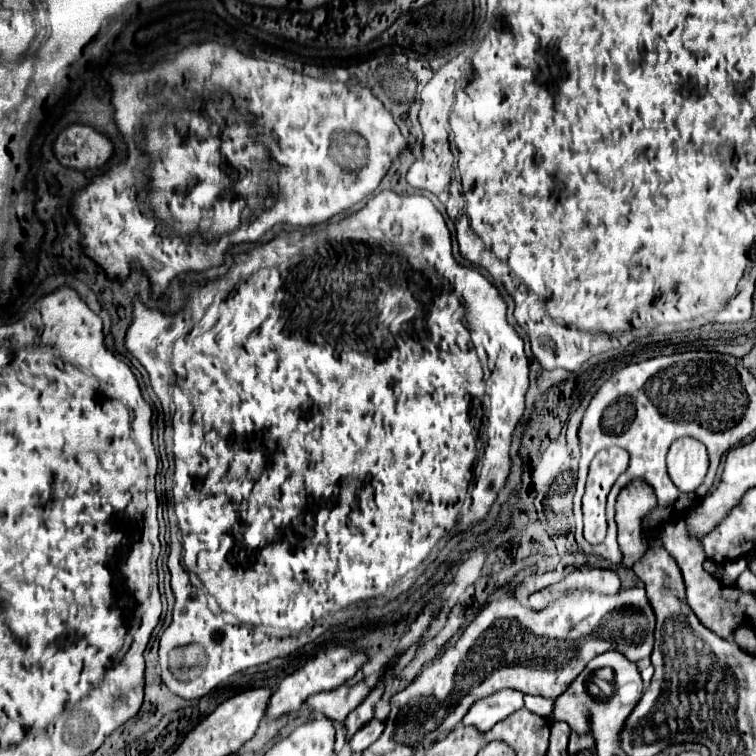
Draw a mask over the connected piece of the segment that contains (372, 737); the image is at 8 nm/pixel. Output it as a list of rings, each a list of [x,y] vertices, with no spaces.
[[[372,717],[372,719],[370,719],[354,737],[350,737],[348,743],[350,743],[352,751],[362,753],[368,745],[372,745],[372,743],[382,735],[382,731],[384,731],[384,721]]]

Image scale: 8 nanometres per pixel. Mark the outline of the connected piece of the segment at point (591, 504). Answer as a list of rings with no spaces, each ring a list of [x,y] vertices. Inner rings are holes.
[[[620,447],[598,451],[590,463],[584,503],[584,539],[592,545],[600,543],[606,533],[606,497],[614,481],[628,467],[628,453]]]

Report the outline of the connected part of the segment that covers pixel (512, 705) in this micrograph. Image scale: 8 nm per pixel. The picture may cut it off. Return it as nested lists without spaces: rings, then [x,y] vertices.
[[[504,689],[498,691],[494,697],[476,701],[462,721],[464,725],[478,725],[478,729],[486,731],[522,707],[524,707],[524,693],[516,689]]]

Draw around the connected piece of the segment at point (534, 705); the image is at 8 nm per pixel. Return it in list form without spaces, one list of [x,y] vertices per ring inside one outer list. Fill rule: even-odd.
[[[526,695],[526,709],[534,711],[536,715],[542,715],[542,717],[548,717],[552,713],[552,707],[554,701],[552,699],[544,699],[544,697],[532,697],[532,695]]]

